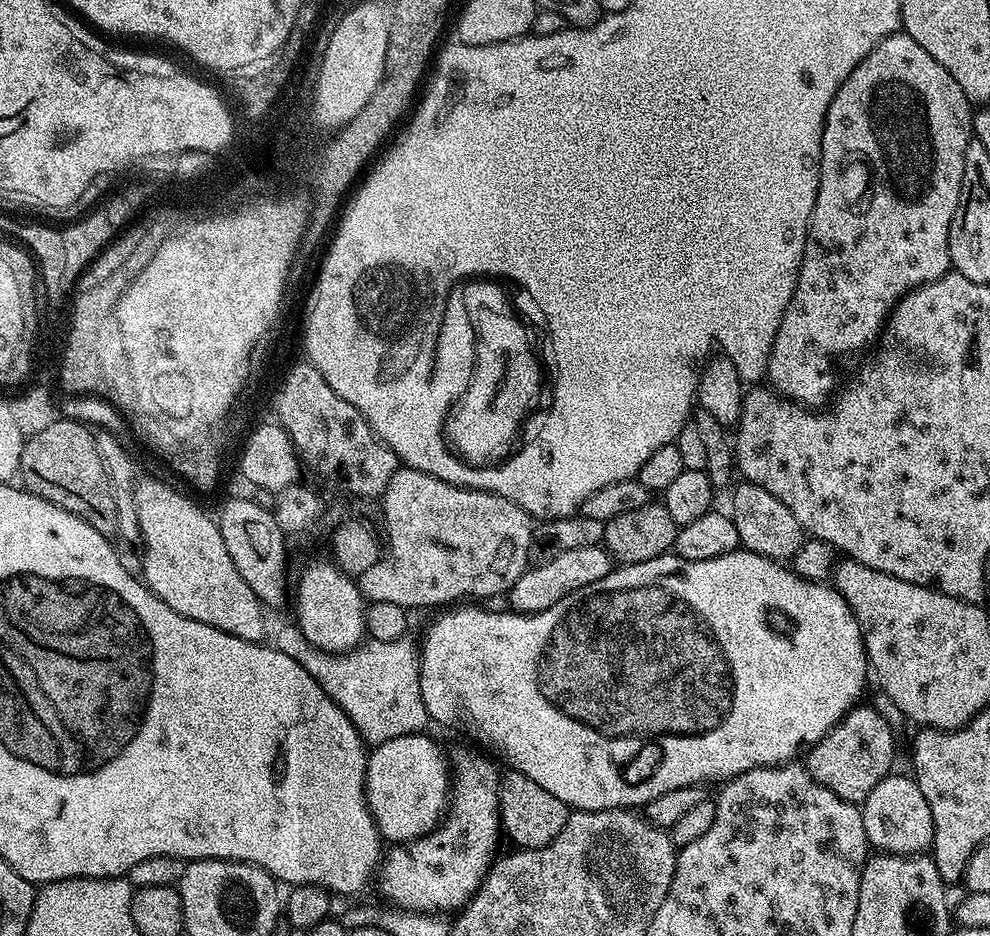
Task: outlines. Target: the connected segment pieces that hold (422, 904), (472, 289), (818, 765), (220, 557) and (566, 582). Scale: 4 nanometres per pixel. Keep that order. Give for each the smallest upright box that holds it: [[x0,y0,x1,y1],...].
[[378,752,502,913],[442,278,540,466],[806,706,896,805],[136,479,265,640],[507,544,614,612]]

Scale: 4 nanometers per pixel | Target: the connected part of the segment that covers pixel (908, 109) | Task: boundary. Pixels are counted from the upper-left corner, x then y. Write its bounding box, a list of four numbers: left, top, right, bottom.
[766,30,974,406]

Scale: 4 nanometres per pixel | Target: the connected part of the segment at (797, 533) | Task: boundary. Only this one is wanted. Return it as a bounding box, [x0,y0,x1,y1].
[730,482,806,562]

